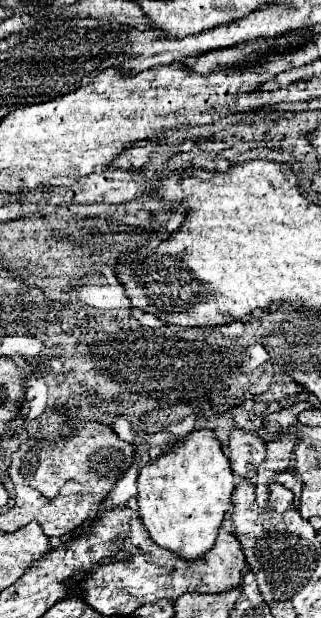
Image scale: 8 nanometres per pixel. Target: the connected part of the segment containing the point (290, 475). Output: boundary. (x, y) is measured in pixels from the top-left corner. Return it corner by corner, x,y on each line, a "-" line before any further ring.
291,470
281,472
279,476
275,476
275,480
293,492
293,496
295,496
295,498
293,498
293,504
295,504
295,508
299,508
301,490
303,490
303,480
299,480
299,476
295,476
295,472
291,472

